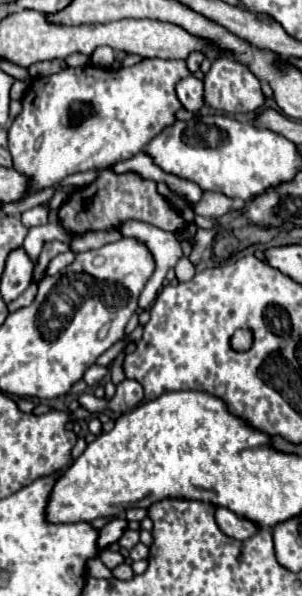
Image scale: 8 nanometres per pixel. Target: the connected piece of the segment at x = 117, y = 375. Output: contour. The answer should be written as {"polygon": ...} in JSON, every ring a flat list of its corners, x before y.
{"polygon":[[124,351,112,361,110,365,110,375,112,375,112,381,118,385,122,379,124,379,124,371,122,371,122,361,124,361]]}

